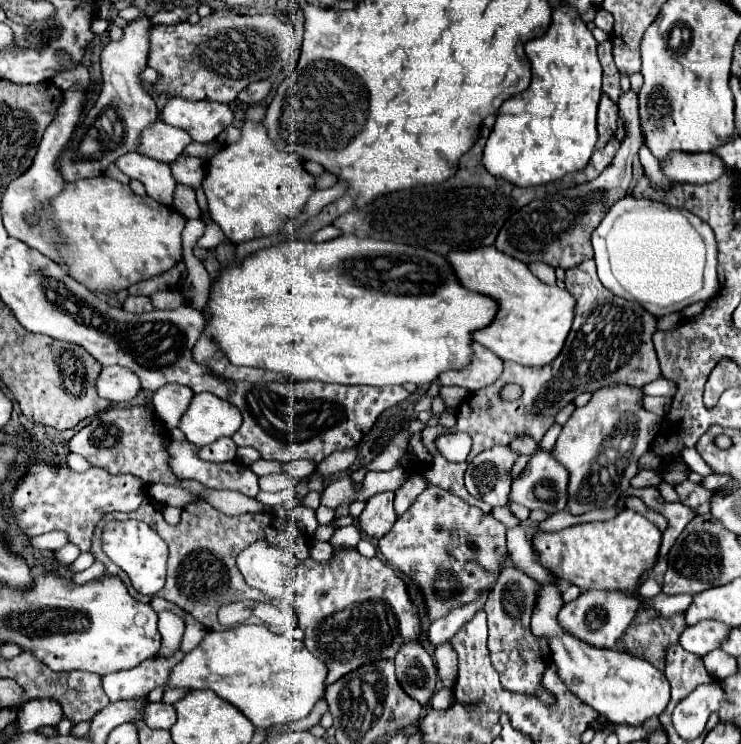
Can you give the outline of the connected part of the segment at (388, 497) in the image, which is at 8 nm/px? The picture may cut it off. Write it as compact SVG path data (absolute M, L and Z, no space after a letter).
M380 492L366 502L366 508L362 510L358 520L362 532L366 532L370 538L382 538L394 526L396 512L392 500L394 492Z

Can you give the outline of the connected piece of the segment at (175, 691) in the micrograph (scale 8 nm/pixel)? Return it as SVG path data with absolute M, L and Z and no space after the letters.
M166 688L164 696L162 696L162 702L170 702L170 704L176 704L178 700L182 700L188 692L192 692L190 688Z

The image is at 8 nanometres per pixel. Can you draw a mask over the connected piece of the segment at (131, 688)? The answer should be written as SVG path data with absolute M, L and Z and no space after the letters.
M176 650L172 656L152 656L140 666L130 670L120 670L102 676L104 692L110 702L118 700L144 700L150 690L164 686L170 680L170 668L182 662L184 652Z

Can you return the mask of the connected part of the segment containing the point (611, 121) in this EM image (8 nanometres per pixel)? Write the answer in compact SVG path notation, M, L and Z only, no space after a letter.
M602 94L600 106L598 106L598 144L596 148L602 150L606 146L606 142L616 134L618 130L618 106L606 96Z

